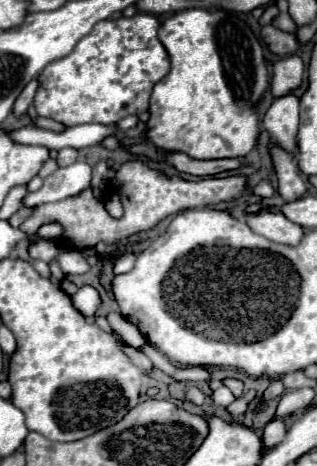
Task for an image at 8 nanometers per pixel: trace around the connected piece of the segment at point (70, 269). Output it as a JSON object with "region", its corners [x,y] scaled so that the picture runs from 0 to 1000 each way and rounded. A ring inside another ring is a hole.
{"region":[[[211,539],[211,543],[192,543],[186,552],[186,569],[199,577],[199,586],[274,586],[287,577],[287,569],[274,564],[274,556],[249,543],[249,539]]]}

